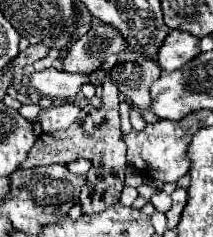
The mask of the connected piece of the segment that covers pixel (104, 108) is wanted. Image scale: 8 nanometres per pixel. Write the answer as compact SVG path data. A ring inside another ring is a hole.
M106 76L104 84L104 98L102 106L84 106L76 118L76 122L68 130L60 130L56 134L40 134L34 148L30 150L26 164L22 168L34 168L42 164L68 164L70 160L86 158L92 162L90 172L86 174L86 184L80 192L80 204L84 214L100 212L114 202L118 202L120 192L124 188L124 174L126 174L126 146L120 132L120 118L118 118L118 88Z

